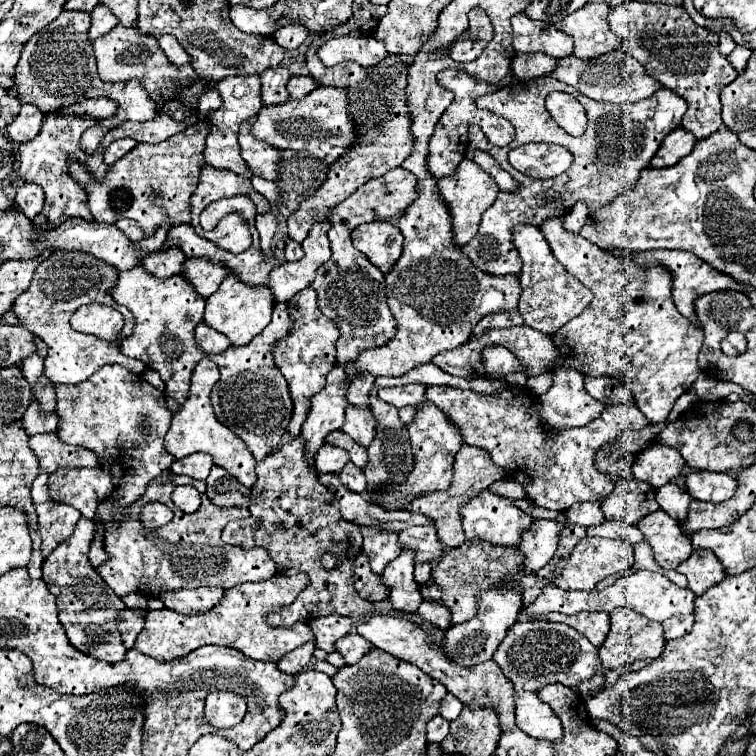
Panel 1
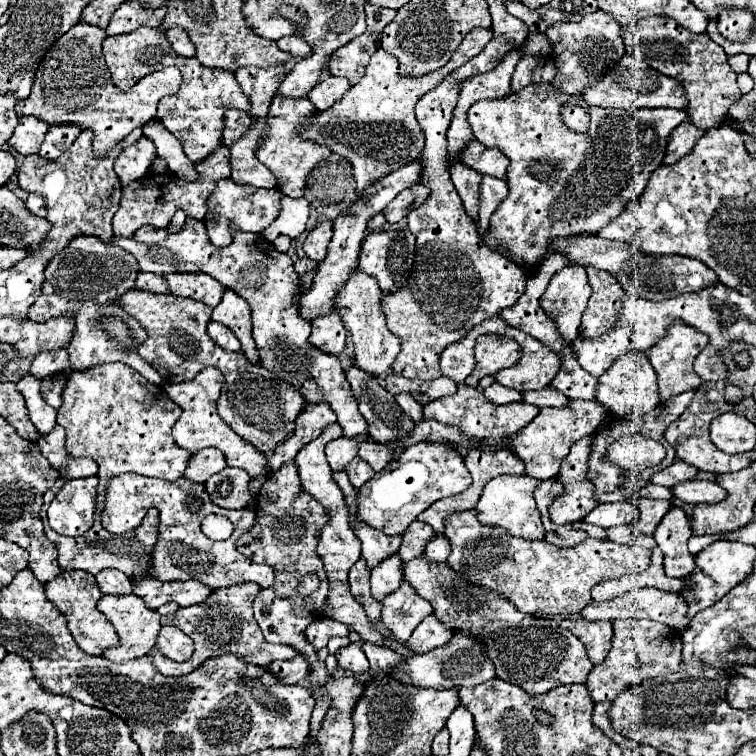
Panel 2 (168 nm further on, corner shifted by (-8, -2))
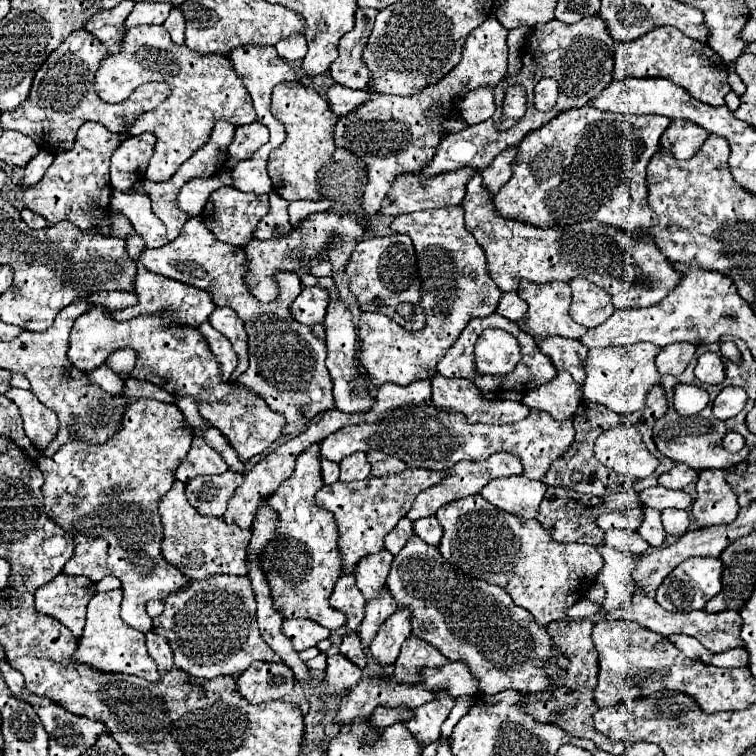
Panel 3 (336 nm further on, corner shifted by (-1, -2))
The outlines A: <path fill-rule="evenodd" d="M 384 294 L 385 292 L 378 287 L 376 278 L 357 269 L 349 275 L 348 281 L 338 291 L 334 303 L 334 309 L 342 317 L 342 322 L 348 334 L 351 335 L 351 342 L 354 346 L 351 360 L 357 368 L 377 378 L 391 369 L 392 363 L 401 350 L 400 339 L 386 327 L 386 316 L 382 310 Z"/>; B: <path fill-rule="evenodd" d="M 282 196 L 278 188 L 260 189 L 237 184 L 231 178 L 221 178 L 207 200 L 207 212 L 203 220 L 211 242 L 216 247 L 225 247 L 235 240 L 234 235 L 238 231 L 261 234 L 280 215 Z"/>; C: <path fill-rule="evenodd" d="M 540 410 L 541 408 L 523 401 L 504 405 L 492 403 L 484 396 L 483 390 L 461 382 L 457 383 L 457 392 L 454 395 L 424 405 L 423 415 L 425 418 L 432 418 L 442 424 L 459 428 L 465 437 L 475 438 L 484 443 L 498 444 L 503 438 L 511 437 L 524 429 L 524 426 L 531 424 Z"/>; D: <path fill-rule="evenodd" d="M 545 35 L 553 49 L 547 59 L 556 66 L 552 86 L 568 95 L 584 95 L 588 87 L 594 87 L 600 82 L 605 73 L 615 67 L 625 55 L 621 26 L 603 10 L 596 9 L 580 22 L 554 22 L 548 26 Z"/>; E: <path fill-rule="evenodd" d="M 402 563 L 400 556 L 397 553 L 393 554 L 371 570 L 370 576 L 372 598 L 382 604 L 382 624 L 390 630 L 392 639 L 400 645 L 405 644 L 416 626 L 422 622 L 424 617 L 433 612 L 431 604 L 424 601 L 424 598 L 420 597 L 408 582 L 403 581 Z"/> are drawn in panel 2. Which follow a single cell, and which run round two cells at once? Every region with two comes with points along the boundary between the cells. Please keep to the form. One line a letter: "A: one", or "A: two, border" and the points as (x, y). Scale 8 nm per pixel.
A: one
B: one
C: one
D: one
E: two, border (403, 581), (392, 591), (380, 602)

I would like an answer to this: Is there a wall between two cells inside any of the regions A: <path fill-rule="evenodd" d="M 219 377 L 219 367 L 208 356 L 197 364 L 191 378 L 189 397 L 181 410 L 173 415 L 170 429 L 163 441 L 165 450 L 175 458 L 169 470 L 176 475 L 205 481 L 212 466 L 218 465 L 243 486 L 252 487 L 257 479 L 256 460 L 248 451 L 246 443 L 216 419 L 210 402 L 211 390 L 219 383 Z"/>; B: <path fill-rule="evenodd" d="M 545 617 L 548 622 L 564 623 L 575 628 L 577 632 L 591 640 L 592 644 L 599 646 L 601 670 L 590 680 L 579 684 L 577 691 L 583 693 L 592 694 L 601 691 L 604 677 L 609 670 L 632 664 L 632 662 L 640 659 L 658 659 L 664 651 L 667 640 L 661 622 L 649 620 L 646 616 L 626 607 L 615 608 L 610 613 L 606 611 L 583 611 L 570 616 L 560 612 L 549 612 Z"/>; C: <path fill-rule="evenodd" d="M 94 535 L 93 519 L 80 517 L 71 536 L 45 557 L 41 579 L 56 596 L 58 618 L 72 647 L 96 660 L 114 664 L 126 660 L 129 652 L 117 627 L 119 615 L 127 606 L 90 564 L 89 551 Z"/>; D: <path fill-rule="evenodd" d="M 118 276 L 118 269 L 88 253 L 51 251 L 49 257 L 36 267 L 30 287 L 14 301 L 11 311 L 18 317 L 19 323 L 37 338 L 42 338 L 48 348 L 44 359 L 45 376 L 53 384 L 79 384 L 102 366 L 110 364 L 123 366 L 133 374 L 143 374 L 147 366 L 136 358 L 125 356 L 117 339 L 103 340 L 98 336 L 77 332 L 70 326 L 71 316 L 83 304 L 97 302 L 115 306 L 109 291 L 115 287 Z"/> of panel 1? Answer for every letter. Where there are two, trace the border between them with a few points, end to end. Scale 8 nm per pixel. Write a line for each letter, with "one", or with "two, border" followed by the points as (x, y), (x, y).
A: two, border (175, 459), (194, 452), (204, 452), (211, 457), (214, 464)
B: two, border (609, 613), (609, 630), (599, 647)
C: one
D: one

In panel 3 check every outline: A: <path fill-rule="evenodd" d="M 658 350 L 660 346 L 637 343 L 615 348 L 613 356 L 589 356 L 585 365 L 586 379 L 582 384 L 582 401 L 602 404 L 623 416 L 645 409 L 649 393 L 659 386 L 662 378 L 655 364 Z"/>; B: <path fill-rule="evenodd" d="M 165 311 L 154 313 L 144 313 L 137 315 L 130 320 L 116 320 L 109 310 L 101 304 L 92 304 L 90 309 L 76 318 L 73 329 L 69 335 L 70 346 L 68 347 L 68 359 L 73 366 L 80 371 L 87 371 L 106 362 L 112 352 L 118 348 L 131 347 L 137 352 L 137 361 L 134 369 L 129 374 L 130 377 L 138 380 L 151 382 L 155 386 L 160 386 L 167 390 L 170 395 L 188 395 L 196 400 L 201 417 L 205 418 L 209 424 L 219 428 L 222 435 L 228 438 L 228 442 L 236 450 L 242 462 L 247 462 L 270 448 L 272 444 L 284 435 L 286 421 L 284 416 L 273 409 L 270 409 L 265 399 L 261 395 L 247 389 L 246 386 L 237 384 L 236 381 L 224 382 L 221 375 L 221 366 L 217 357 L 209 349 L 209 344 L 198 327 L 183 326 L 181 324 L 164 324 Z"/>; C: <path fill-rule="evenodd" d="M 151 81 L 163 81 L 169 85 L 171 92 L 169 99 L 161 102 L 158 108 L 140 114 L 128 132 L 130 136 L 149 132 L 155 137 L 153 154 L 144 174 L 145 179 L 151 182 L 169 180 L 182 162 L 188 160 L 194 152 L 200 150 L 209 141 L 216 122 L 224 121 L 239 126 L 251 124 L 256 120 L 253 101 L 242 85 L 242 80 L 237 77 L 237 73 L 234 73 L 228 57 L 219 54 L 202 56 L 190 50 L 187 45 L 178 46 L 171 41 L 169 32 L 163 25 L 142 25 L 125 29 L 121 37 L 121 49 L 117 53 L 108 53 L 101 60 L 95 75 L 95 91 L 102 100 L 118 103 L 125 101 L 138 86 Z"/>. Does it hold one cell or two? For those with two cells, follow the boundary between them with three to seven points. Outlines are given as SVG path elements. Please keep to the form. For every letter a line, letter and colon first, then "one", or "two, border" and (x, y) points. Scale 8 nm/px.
A: one
B: one
C: one

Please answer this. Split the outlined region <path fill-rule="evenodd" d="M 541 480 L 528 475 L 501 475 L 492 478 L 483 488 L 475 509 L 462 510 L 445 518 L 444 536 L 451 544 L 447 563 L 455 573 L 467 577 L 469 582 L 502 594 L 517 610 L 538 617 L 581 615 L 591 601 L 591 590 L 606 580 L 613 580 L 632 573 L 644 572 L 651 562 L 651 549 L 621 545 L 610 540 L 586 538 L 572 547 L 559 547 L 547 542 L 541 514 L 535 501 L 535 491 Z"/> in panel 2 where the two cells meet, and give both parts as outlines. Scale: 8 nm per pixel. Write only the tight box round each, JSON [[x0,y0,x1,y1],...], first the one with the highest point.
[[475,475,545,540],[444,509,651,619]]

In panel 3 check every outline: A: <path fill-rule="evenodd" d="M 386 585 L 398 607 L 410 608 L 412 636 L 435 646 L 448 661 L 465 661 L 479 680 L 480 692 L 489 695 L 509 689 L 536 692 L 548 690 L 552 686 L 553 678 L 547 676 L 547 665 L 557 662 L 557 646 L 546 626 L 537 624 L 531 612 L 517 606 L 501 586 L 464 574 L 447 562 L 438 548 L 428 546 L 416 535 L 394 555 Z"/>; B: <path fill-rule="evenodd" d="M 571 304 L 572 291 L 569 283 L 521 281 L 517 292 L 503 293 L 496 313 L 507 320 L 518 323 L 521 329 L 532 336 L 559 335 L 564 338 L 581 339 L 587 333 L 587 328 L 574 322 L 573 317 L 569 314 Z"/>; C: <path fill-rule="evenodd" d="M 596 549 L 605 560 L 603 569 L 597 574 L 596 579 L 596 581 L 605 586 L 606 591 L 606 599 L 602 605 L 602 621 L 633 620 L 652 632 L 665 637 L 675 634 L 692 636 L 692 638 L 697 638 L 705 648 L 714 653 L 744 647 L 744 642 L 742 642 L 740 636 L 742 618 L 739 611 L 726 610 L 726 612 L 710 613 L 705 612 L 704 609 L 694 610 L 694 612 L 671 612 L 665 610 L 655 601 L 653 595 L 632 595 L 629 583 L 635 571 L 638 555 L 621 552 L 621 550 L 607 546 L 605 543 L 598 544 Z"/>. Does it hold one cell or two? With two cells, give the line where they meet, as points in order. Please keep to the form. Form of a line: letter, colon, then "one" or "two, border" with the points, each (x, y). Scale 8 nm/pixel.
A: one
B: two, border (518, 292), (518, 295), (528, 307), (524, 318), (517, 322)
C: two, border (632, 595), (625, 606), (602, 609)

